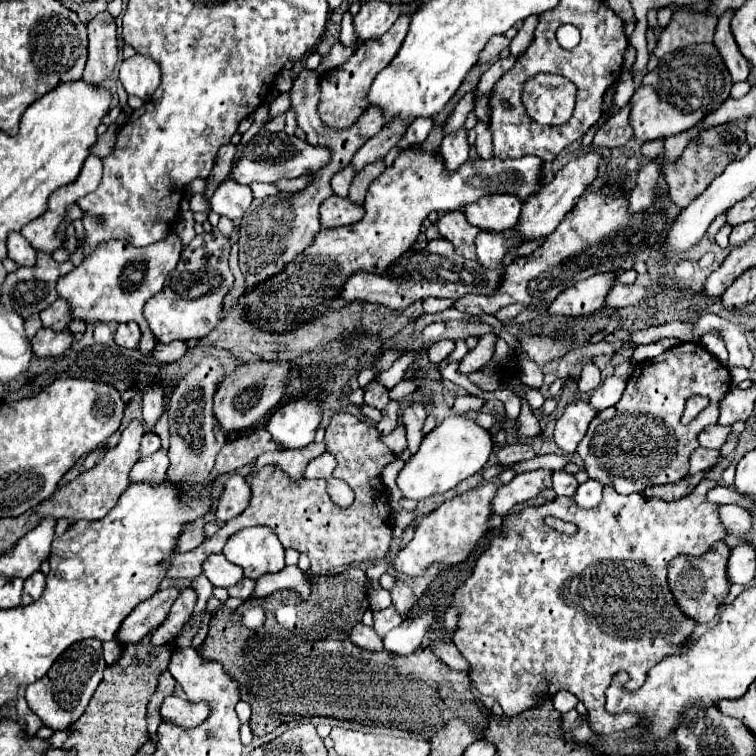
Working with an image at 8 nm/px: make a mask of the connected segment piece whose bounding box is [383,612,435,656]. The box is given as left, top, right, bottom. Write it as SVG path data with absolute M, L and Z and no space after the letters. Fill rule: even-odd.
M427 612L427 614L421 614L419 618L403 620L403 624L399 624L389 634L385 634L383 638L385 650L401 656L411 654L429 634L429 628L433 622L435 622L435 612Z

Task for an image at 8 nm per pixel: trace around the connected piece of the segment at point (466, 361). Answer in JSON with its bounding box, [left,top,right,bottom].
[459,334,495,376]

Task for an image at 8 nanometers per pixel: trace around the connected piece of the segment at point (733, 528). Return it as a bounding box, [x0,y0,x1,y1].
[719,504,751,536]

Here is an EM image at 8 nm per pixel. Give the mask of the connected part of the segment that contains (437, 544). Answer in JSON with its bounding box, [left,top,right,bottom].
[393,482,499,578]

